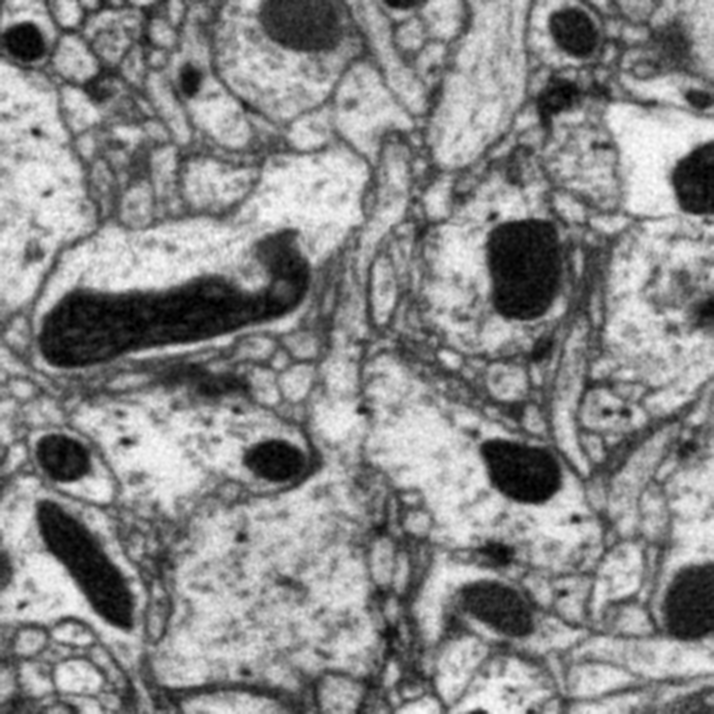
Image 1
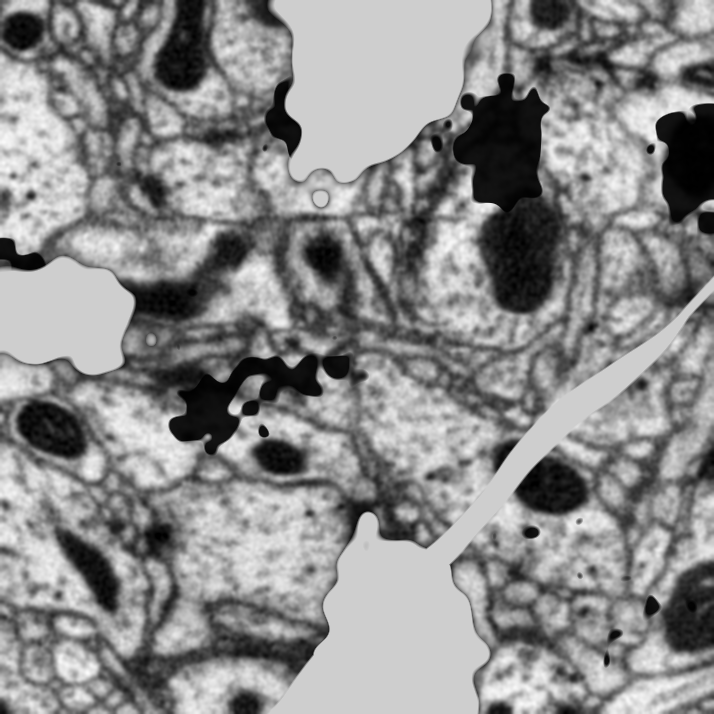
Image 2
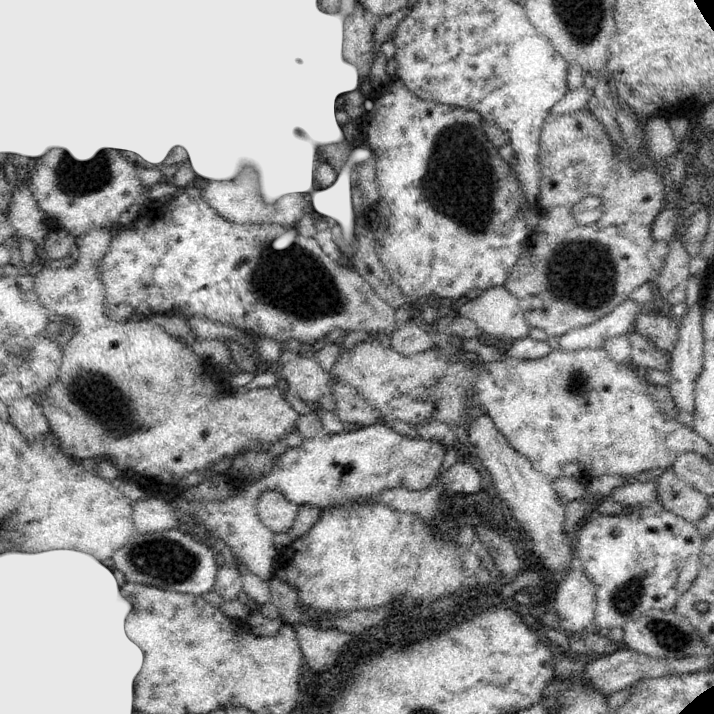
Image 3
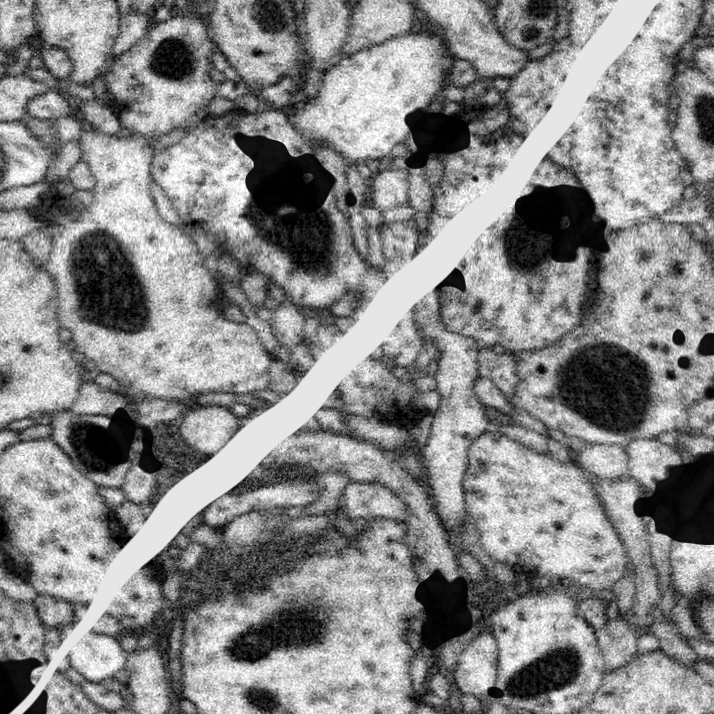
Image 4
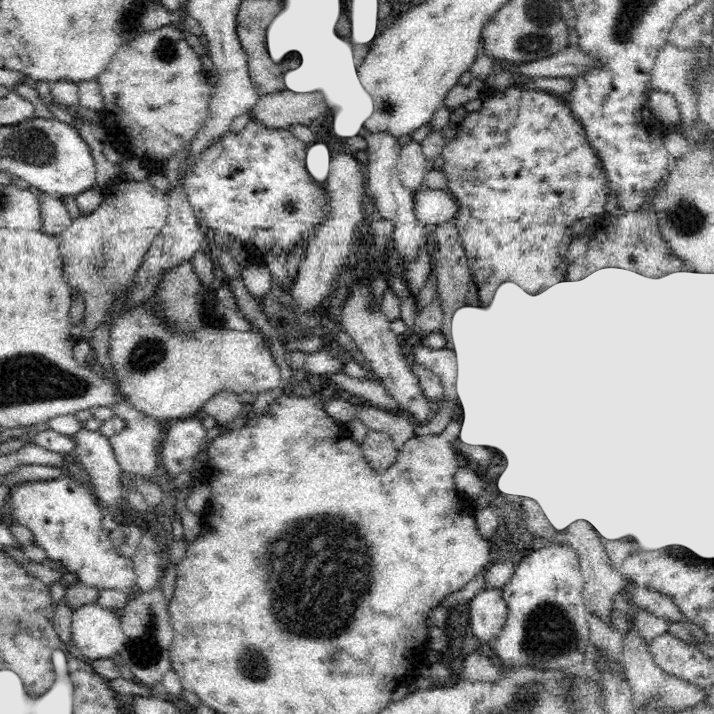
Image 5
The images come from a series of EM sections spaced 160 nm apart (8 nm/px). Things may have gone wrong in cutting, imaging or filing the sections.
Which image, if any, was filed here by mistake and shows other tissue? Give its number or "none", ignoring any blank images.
none

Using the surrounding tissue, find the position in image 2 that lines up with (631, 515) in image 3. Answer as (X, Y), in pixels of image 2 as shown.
(549, 628)

